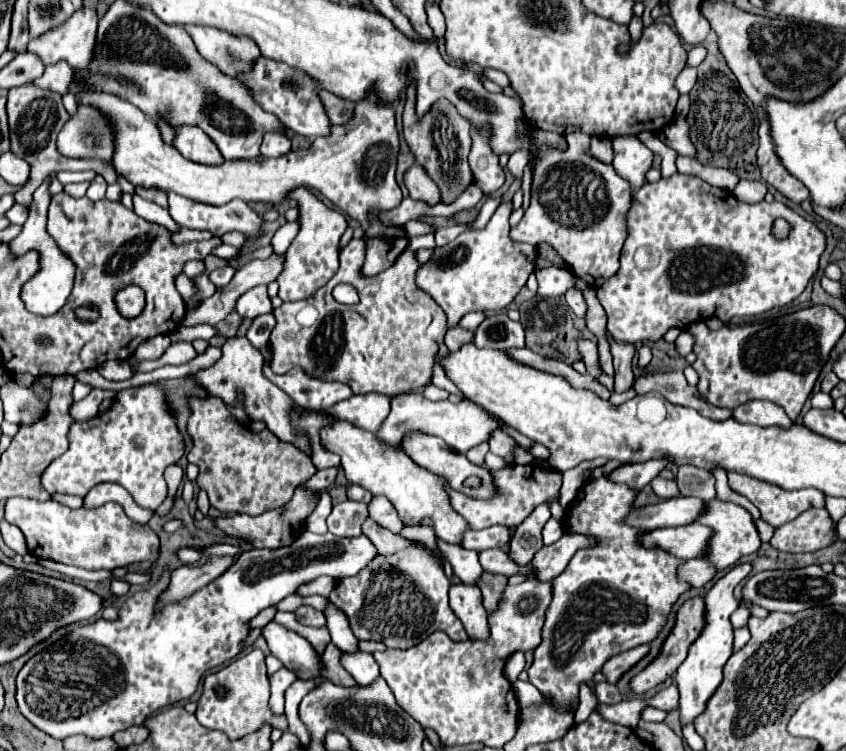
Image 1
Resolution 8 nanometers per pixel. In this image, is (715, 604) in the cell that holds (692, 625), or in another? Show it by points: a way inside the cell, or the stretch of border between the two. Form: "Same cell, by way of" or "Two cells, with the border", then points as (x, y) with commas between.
Two cells, with the border (674, 679), (676, 670), (687, 658), (690, 646), (698, 640), (702, 635), (703, 627), (706, 626), (705, 596)

